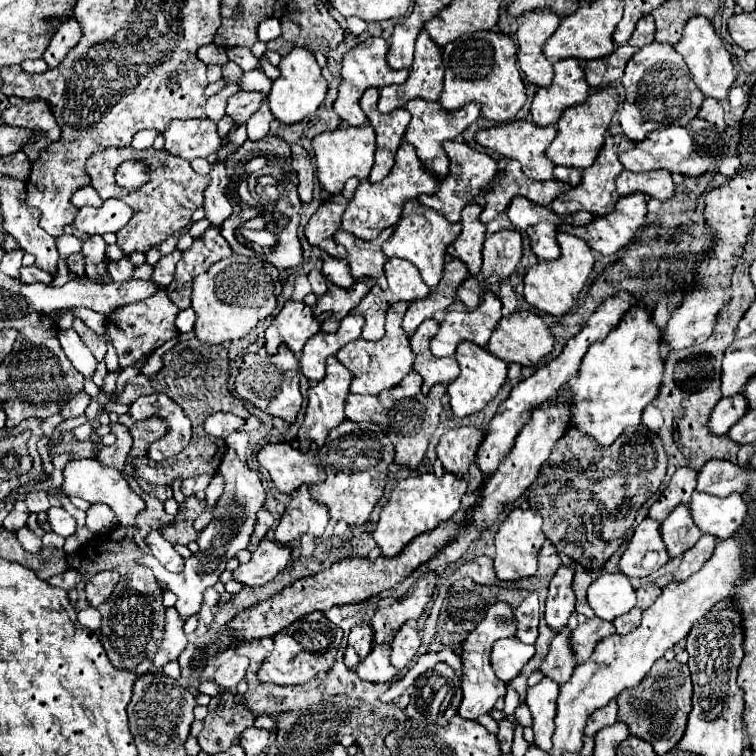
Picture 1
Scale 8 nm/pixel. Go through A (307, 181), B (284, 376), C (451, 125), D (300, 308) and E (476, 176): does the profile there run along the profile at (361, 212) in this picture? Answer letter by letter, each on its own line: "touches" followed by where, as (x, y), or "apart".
A: apart
B: apart
C: touches (421, 160)
D: apart
E: touches (431, 192)

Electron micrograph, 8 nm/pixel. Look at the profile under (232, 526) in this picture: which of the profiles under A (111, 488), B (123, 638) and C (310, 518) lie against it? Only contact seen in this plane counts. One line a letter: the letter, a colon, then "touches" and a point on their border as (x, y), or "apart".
A: apart
B: touches (148, 567)
C: apart

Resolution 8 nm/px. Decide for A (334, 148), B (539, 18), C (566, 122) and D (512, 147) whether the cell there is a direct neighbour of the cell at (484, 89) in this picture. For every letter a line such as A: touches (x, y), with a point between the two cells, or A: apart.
A: apart
B: touches (517, 59)
C: apart
D: touches (506, 121)

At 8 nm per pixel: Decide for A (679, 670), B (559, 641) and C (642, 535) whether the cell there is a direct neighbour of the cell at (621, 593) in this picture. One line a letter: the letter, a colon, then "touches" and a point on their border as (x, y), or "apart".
A: apart
B: apart
C: touches (625, 574)

